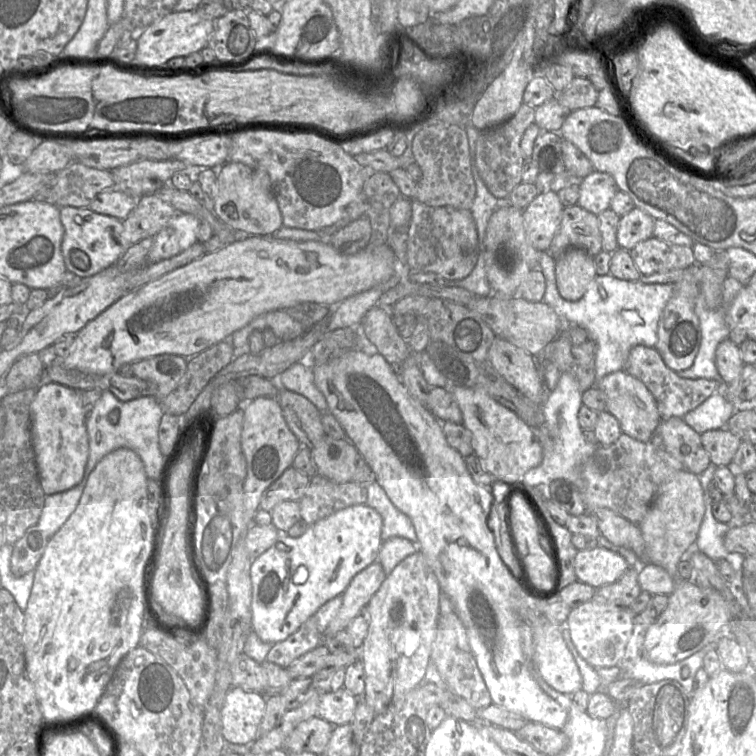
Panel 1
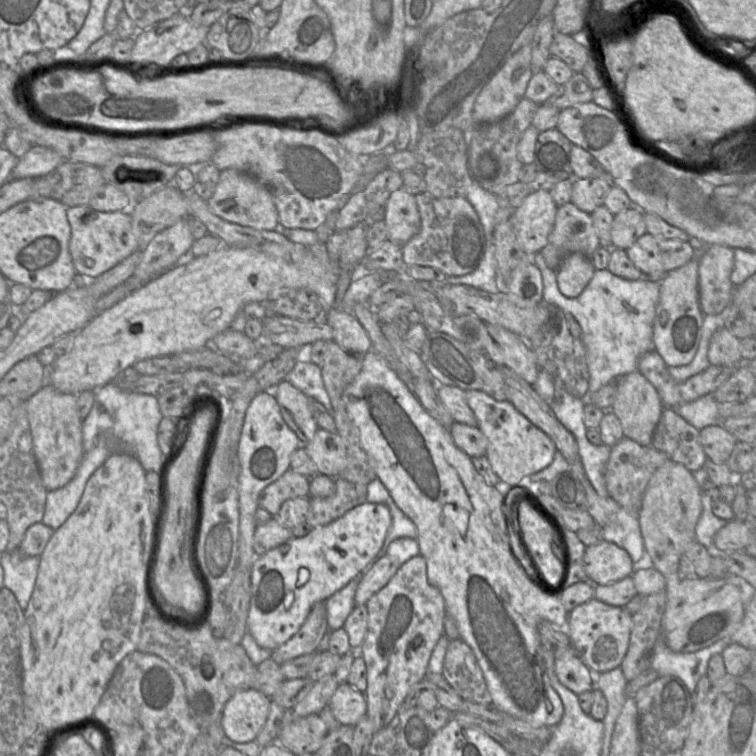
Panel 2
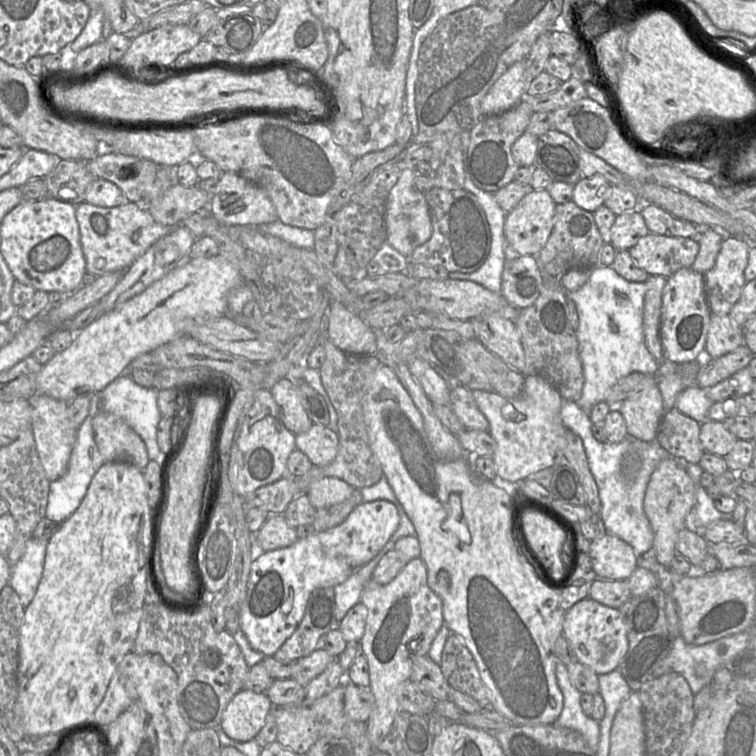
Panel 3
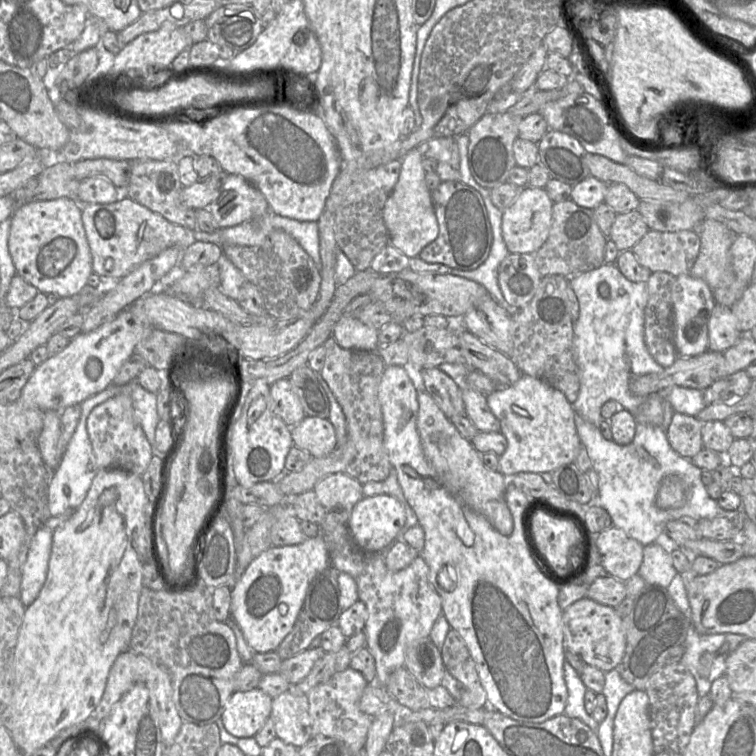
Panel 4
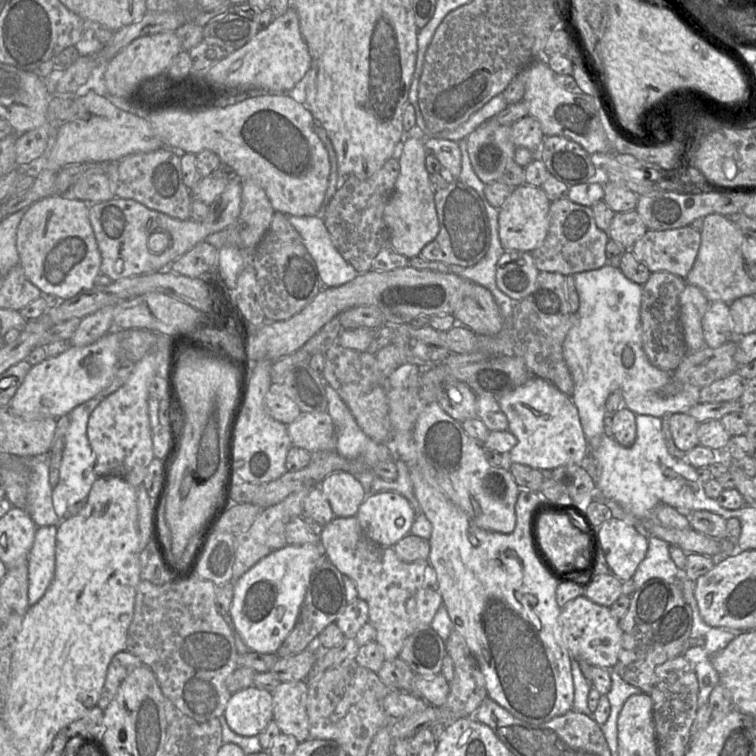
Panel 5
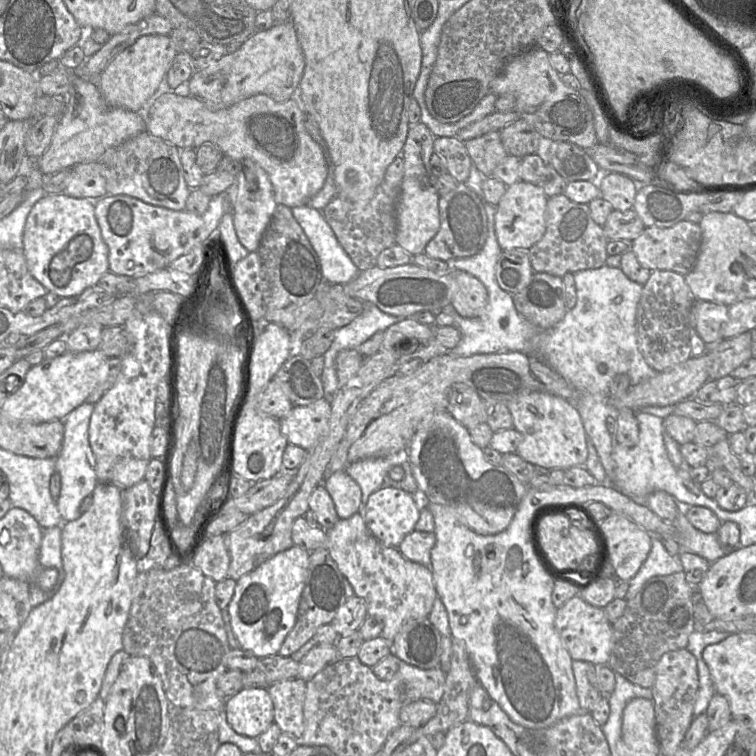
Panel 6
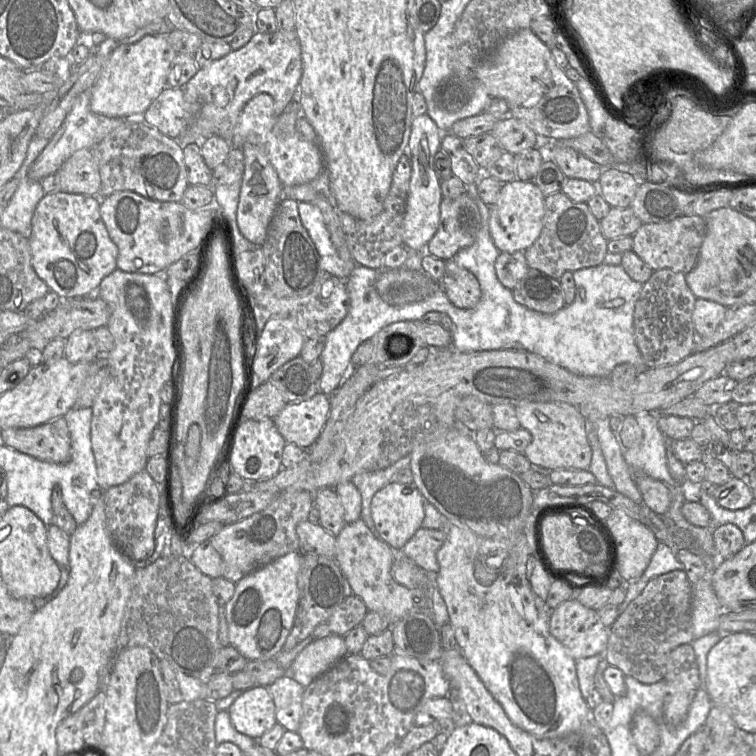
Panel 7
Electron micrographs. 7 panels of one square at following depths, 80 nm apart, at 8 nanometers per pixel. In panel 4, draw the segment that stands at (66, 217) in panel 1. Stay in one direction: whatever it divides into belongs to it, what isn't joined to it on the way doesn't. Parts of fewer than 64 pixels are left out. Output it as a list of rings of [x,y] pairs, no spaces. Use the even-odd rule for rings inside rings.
[[[128,197],[108,204],[79,201],[79,207],[92,256],[92,271],[110,283],[128,275],[168,247],[187,248],[195,241],[193,230],[171,223]]]

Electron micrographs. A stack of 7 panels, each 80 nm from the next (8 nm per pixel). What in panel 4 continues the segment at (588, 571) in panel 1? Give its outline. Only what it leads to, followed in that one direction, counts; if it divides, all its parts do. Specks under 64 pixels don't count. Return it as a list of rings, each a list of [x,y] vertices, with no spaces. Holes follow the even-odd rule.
[[[614,526],[595,536],[601,564],[608,576],[626,582],[638,574],[643,560],[643,549],[638,541]]]

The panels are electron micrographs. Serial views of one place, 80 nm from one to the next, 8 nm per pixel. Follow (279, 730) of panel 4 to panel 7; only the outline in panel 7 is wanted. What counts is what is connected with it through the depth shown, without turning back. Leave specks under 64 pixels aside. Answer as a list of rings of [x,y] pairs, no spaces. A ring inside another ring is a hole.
[[[289,674],[276,679],[267,688],[273,698],[277,723],[285,730],[298,732],[305,688]]]

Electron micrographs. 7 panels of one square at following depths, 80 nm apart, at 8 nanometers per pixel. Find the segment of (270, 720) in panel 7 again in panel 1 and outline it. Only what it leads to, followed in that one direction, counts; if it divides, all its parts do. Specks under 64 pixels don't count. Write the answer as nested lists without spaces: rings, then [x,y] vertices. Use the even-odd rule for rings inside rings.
[[[231,687],[221,710],[223,738],[233,744],[250,745],[259,737],[266,697],[242,687]]]

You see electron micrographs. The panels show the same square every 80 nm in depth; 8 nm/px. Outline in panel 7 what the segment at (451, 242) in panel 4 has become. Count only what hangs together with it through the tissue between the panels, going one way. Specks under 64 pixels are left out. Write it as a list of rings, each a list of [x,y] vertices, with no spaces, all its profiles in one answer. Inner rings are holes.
[[[465,192],[457,198],[443,198],[439,226],[426,246],[426,253],[444,261],[471,246],[481,228],[481,215],[475,201]]]

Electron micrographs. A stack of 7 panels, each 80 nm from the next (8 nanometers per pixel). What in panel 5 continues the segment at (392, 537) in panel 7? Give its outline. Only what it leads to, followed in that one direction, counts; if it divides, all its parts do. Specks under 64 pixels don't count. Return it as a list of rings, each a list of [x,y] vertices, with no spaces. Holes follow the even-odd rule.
[[[381,491],[363,500],[356,518],[370,540],[393,547],[410,534],[416,514],[403,495],[394,491]]]

